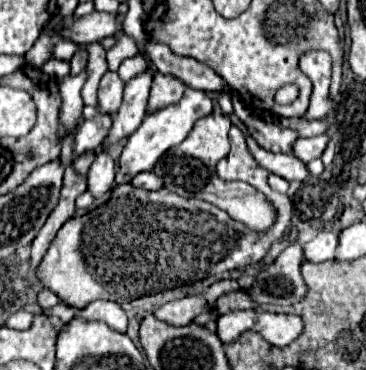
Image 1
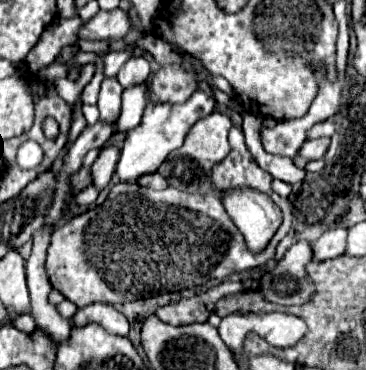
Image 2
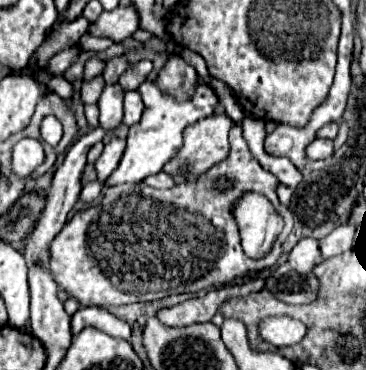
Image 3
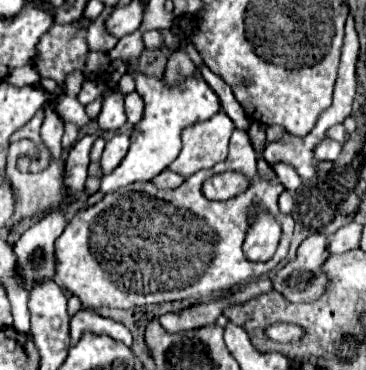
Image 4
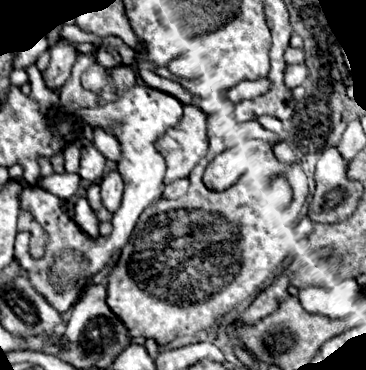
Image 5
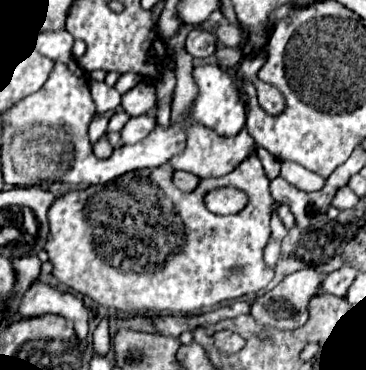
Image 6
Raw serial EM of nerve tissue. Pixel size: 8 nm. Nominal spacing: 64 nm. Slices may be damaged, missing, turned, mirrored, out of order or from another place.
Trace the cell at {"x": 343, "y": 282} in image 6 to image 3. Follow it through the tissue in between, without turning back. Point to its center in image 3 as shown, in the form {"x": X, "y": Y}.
{"x": 341, "y": 241}

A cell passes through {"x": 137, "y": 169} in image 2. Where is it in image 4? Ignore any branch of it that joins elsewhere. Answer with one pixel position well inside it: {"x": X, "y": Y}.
{"x": 156, "y": 140}

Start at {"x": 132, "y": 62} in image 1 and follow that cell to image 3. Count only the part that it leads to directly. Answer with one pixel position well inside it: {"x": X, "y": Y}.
{"x": 131, "y": 81}

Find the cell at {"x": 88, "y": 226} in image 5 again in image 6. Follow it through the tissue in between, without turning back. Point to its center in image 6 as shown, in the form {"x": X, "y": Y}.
{"x": 99, "y": 127}

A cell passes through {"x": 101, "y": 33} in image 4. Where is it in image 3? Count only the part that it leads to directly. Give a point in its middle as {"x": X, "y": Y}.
{"x": 88, "y": 43}

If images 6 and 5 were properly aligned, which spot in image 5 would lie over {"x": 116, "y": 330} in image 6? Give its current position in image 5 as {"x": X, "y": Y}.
{"x": 245, "y": 338}

